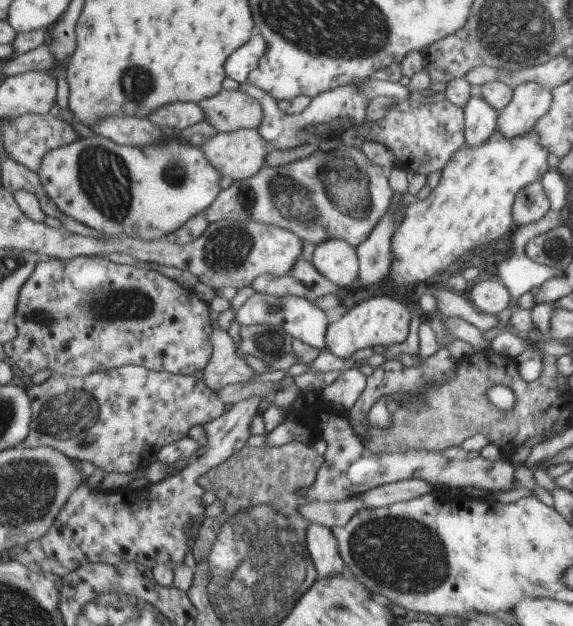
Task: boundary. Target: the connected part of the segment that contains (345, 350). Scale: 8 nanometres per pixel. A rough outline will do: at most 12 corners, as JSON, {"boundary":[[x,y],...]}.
{"boundary":[[372,297],[335,316],[330,350],[343,359],[406,340],[410,310]]}

